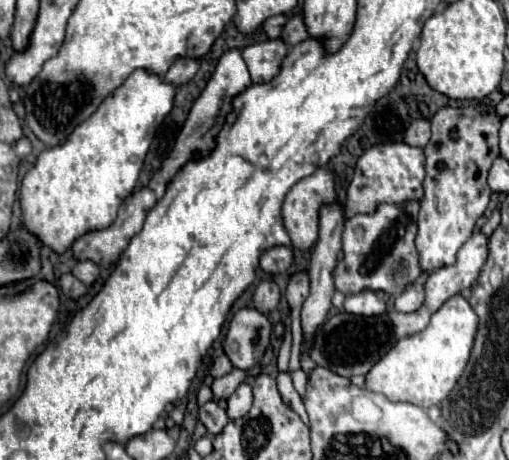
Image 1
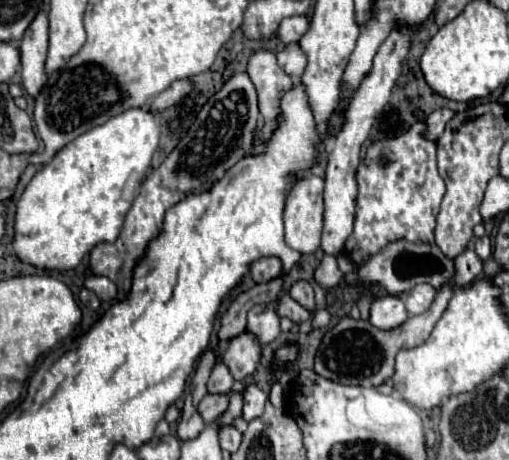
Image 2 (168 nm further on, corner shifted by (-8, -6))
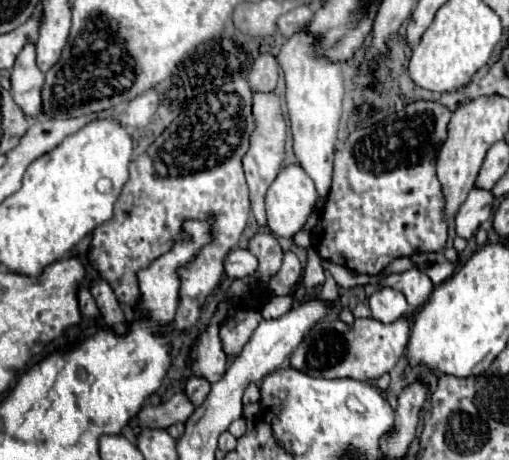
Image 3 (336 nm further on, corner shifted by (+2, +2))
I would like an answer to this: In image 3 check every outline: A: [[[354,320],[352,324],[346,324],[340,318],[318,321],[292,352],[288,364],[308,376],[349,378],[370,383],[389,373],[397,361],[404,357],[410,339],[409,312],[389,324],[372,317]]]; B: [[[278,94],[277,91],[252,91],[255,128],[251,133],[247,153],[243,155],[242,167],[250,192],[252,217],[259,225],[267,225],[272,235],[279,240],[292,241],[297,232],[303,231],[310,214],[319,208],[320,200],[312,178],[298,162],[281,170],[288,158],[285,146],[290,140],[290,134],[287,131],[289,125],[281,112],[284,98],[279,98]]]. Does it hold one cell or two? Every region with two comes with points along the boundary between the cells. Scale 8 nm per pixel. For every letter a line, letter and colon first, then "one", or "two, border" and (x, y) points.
A: one
B: two, border (280, 169), (264, 195), (266, 224)

